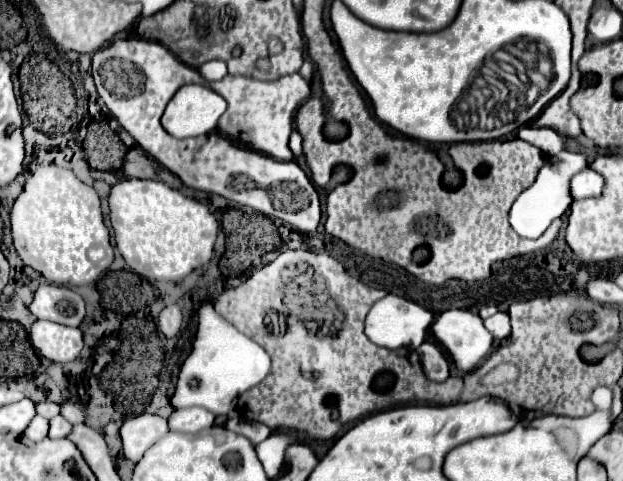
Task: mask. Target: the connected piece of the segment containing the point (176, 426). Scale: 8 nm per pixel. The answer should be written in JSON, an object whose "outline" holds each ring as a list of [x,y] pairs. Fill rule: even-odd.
{"outline":[[[191,406],[191,408],[174,408],[174,409],[184,409],[184,410],[175,410],[171,416],[169,416],[169,430],[173,432],[201,432],[203,428],[211,428],[213,422],[215,422],[215,414],[207,412],[203,406]]]}

